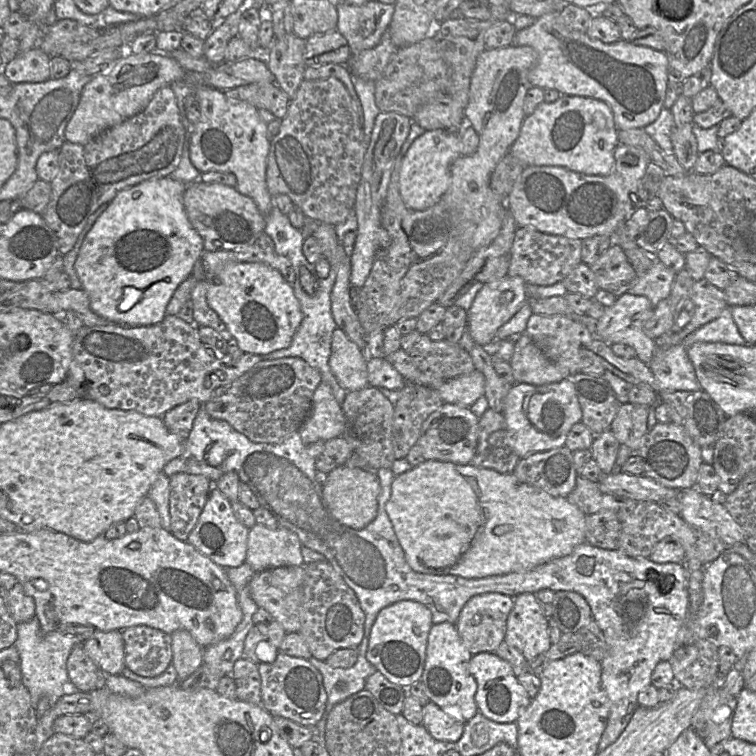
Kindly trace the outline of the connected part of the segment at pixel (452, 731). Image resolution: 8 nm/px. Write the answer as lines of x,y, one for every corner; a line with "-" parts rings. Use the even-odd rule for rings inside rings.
428,702
423,707
422,725
433,738
456,743
463,733
465,723
450,716
435,703

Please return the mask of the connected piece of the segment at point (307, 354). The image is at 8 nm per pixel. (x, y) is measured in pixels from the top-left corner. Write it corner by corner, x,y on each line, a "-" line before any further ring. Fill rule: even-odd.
330,267
327,278
315,280
318,289
313,296
307,295
301,285
293,287
295,297
297,298
303,319
298,327
289,347
274,351
267,355
261,355
263,360
275,360
286,357
298,357
307,362
310,366
317,369
321,374
322,382
328,384
333,392
336,401
341,405
345,399
347,391
340,386
333,375
329,366
329,357
331,354
332,333
337,328
331,310
331,292
336,280
335,269

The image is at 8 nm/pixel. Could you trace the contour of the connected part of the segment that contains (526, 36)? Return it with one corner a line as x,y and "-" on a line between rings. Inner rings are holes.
559,12
544,14
531,26
517,31
511,44
515,47
529,46
538,54
535,65
528,73
531,86
555,89
561,95
591,97
605,102
613,113
617,129
644,128
653,123
664,108
668,87
668,57
663,51
634,45
622,39
605,44
586,33
566,27

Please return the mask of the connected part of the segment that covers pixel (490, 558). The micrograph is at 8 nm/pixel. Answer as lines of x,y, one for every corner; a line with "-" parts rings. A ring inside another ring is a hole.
425,460
395,476
385,510
409,566
418,573
485,578
530,570
567,556
585,541
586,515
567,497
553,496
521,482
514,473
503,474
472,463
461,465

